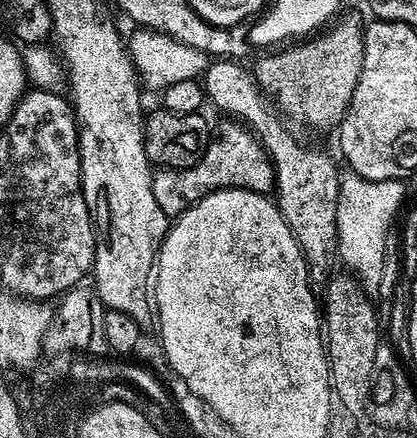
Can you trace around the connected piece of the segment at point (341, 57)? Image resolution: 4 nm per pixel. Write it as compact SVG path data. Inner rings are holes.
M336 24L330 32L322 31L312 38L270 51L273 52L270 56L259 57L257 65L251 68L257 85L276 104L278 112L309 128L336 129L340 125L363 70L362 25Z

